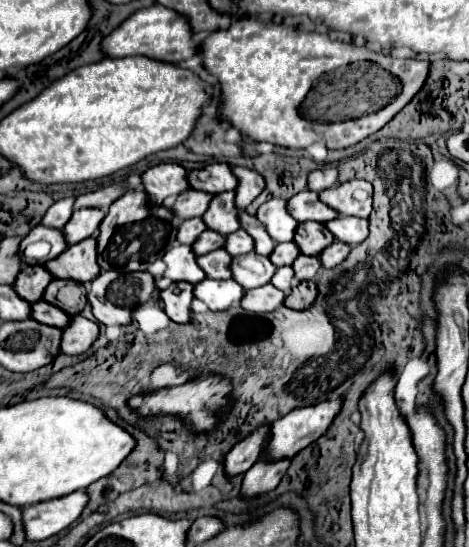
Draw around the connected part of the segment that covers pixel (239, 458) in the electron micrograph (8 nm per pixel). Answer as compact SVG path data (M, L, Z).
M260 427L260 431L254 431L248 439L236 443L226 455L226 473L230 477L246 473L262 457L264 443L268 443L268 427Z

